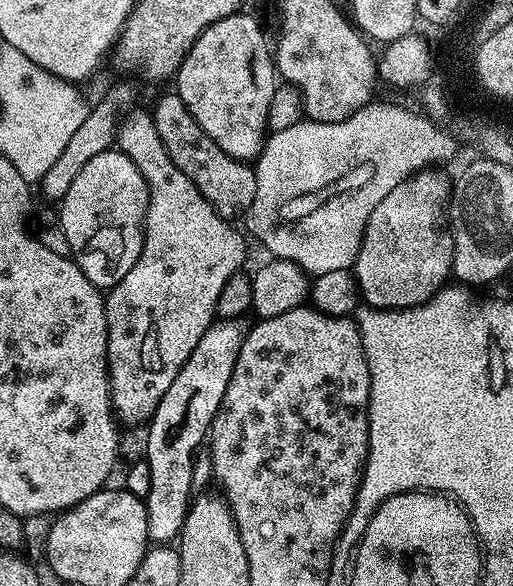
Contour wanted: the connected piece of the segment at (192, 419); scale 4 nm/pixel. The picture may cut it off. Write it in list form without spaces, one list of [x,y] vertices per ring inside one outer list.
[[[218,319],[206,330],[203,338],[199,338],[199,346],[195,346],[187,362],[183,362],[183,370],[175,374],[175,382],[171,382],[167,394],[163,394],[153,419],[148,421],[149,437],[145,440],[143,459],[151,470],[151,490],[143,499],[150,541],[173,542],[181,535],[194,495],[193,451],[206,443],[223,394],[227,394],[235,358],[239,358],[239,350],[245,341],[246,329],[239,325],[237,320]]]

